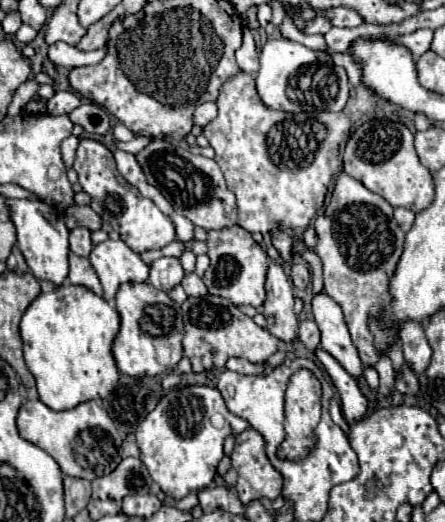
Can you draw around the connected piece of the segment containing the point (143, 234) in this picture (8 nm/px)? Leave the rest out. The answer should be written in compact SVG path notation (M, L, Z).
M80 139L74 159L74 171L78 173L78 181L82 191L90 195L90 207L112 225L114 231L120 233L120 239L136 253L144 253L150 249L162 249L176 239L172 221L156 207L156 203L144 197L131 186L117 171L112 151L94 139Z

